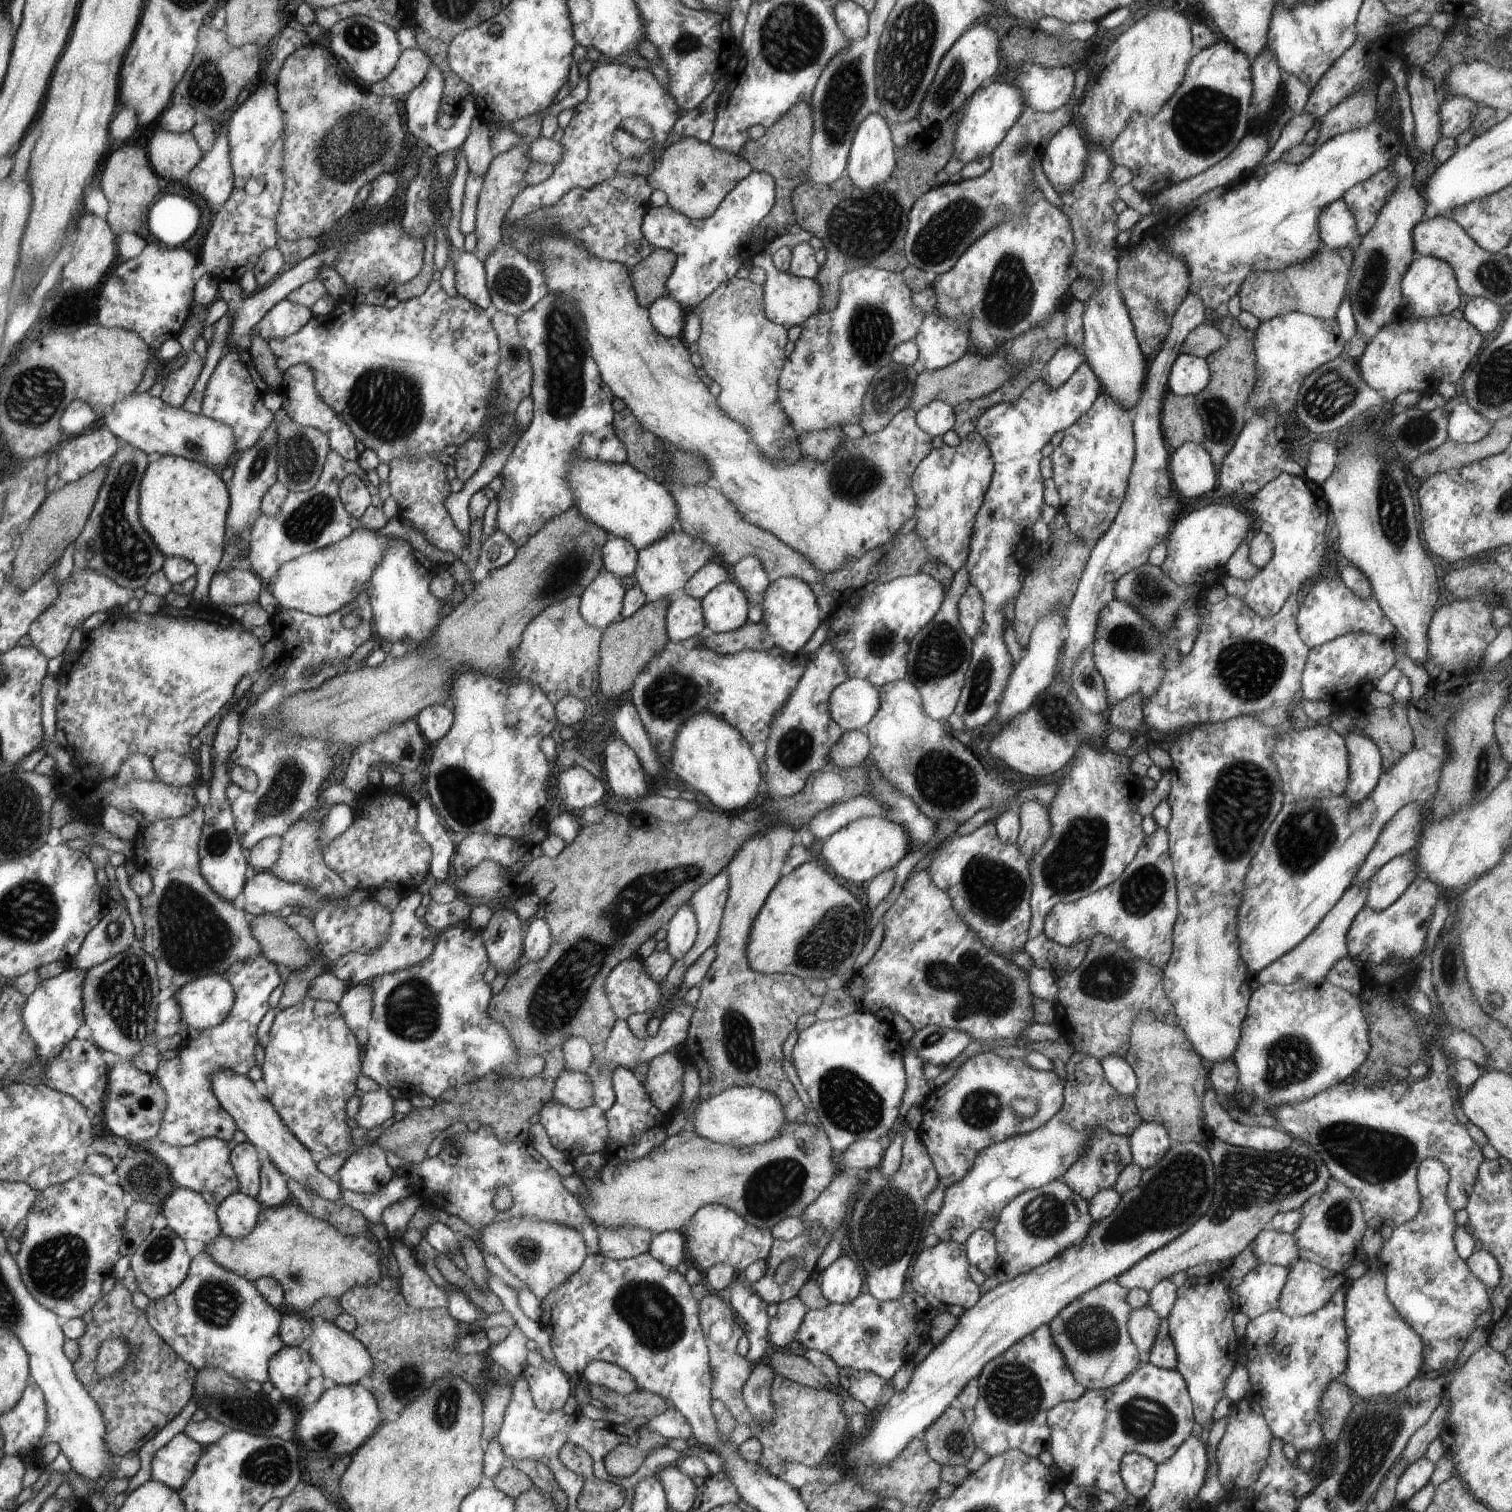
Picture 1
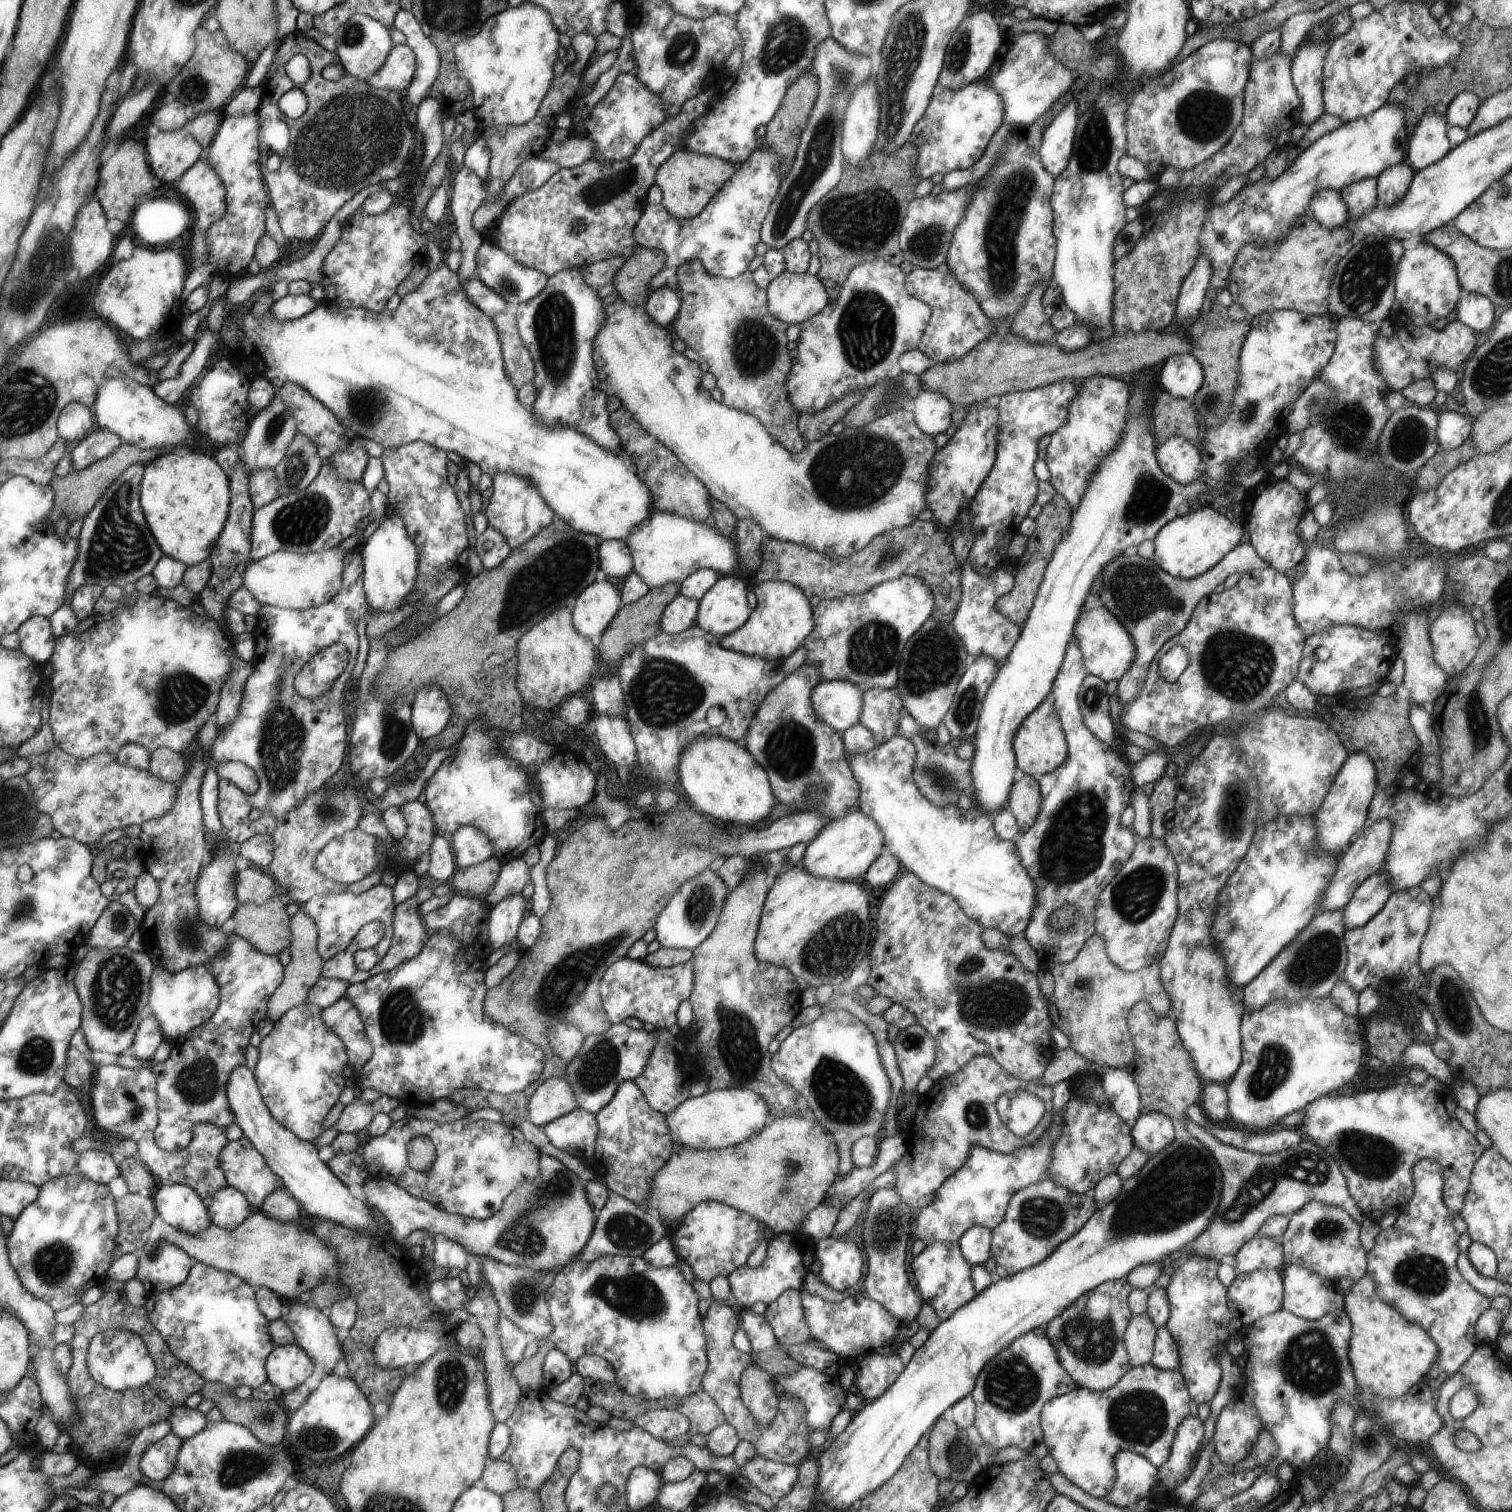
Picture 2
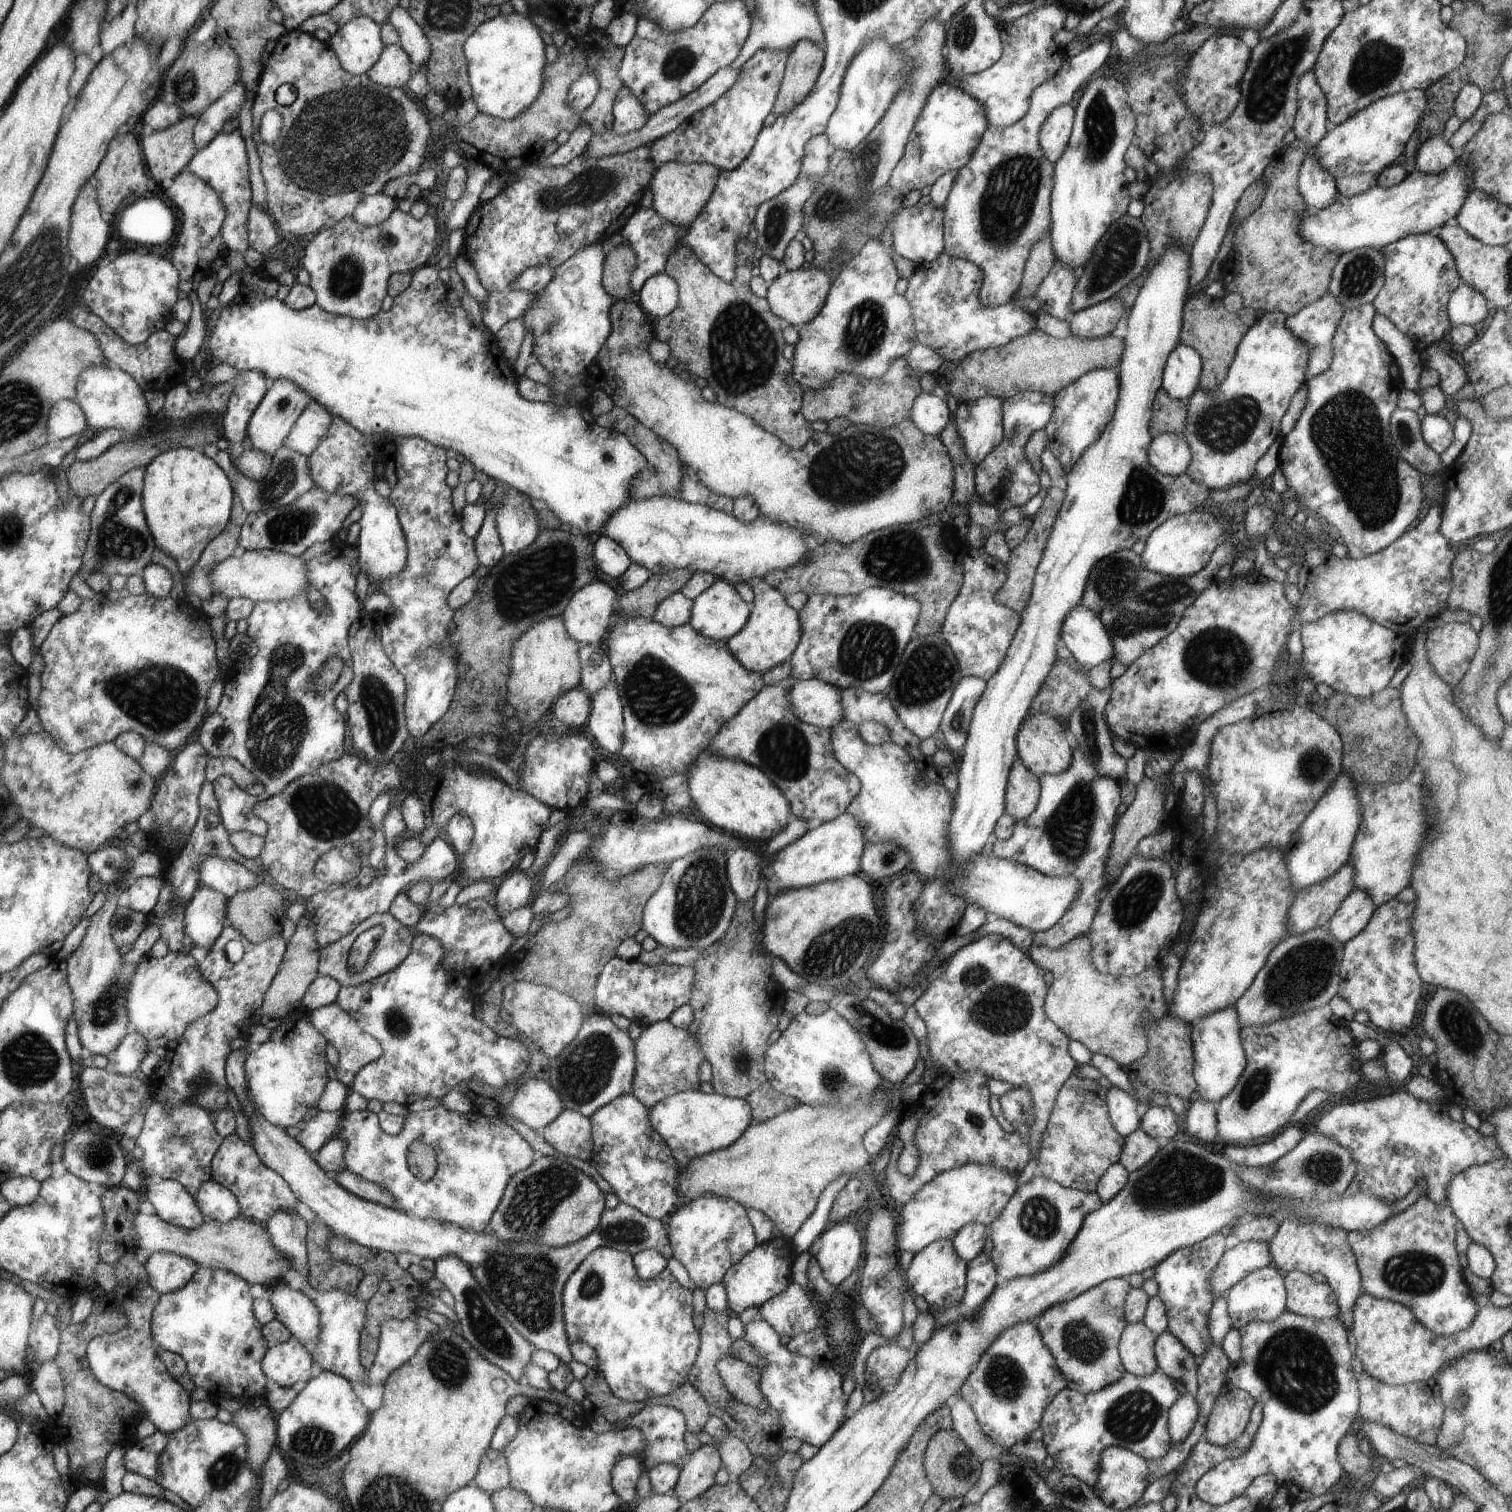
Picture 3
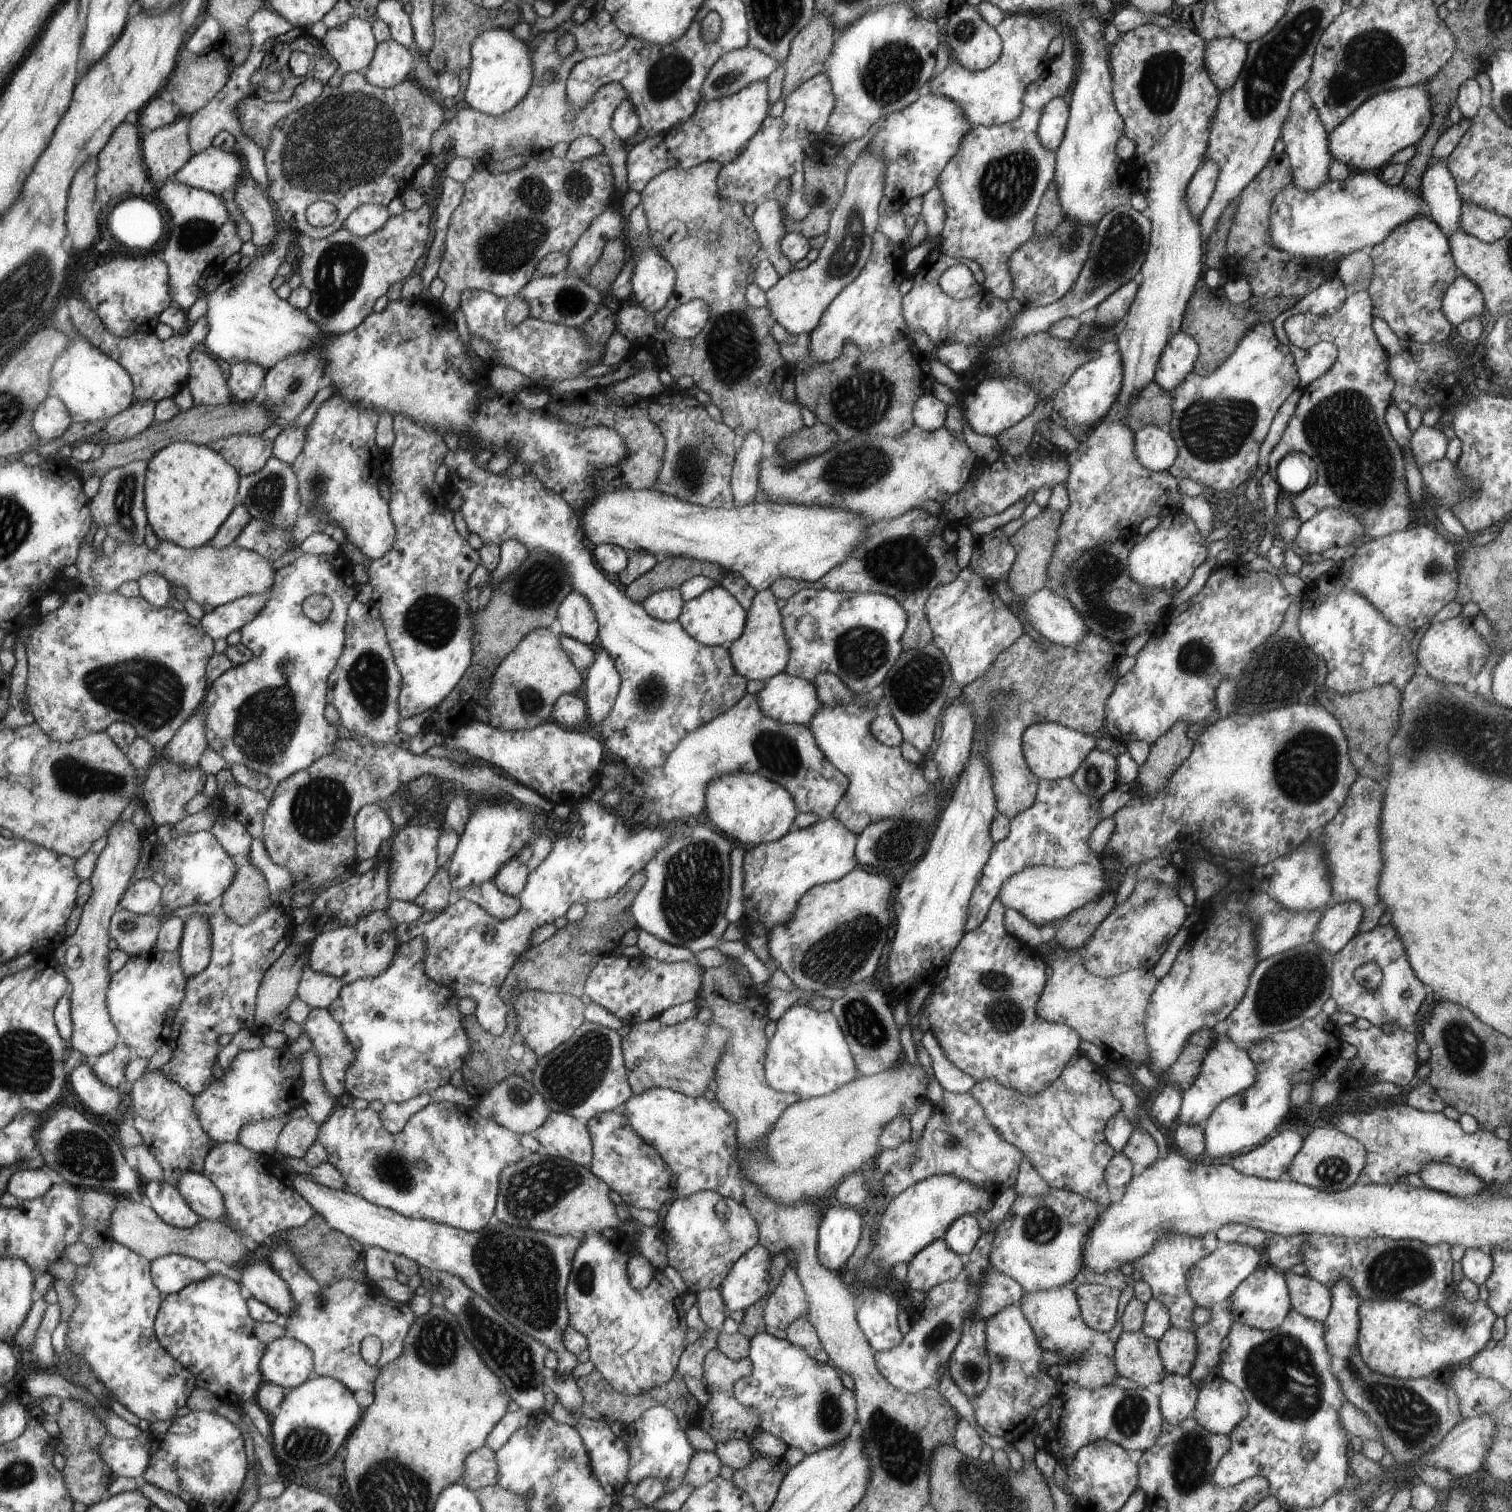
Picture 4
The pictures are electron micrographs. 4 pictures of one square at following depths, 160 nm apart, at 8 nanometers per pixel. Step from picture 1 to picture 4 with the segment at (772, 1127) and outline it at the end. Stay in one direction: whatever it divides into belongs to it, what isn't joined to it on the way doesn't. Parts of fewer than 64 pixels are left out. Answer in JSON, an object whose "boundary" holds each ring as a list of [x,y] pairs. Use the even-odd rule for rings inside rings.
{"boundary":[[[657,1088],[641,1095],[633,1094],[621,1110],[628,1117],[631,1127],[660,1153],[675,1174],[678,1196],[687,1197],[697,1192],[714,1191],[743,1204],[746,1182],[740,1174],[735,1157],[738,1152],[737,1120],[728,1108],[724,1108],[724,1104],[716,1099],[707,1100],[703,1096],[691,1097],[672,1089]]]}

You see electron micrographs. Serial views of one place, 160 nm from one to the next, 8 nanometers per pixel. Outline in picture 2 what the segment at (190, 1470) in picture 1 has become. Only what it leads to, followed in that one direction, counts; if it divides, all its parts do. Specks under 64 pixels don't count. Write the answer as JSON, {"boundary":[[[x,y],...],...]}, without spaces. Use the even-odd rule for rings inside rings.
{"boundary":[[[174,1433],[167,1434],[149,1446],[139,1462],[141,1473],[150,1480],[167,1479],[175,1470],[177,1457],[181,1451],[184,1440]]]}

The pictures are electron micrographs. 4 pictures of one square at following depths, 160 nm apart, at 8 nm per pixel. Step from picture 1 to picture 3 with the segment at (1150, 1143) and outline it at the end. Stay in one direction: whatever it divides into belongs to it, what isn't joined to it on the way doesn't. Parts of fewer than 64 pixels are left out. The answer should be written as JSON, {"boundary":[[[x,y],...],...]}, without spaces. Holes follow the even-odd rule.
{"boundary":[[[1152,1104],[1143,1111],[1139,1128],[1149,1137],[1158,1139],[1159,1142],[1168,1142],[1178,1134],[1176,1114],[1170,1109],[1170,1106]]]}

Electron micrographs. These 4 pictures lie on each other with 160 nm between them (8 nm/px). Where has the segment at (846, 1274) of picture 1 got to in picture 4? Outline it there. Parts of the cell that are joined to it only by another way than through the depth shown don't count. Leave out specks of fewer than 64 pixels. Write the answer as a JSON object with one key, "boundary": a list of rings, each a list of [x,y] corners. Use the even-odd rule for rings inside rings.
{"boundary":[[[836,1204],[819,1224],[818,1257],[827,1269],[839,1274],[862,1238],[862,1216],[846,1205]]]}

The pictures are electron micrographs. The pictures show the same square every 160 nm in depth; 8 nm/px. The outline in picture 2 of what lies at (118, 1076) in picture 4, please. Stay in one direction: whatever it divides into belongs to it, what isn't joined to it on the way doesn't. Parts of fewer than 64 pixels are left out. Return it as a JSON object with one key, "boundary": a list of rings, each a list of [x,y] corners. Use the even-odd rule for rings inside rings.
{"boundary":[[[147,1014],[140,1024],[130,1054],[149,1065],[162,1042],[166,1042],[166,1038],[157,1018]]]}

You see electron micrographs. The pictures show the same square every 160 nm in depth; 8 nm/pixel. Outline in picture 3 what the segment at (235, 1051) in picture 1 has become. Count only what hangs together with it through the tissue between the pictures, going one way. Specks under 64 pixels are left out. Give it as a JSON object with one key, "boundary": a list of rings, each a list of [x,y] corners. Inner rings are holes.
{"boundary":[[[224,927],[215,943],[208,949],[199,968],[204,978],[219,993],[218,1006],[200,1019],[196,1019],[187,1032],[171,1046],[168,1060],[149,1078],[152,1101],[165,1105],[198,1105],[211,1114],[228,1107],[226,1066],[232,1052],[230,1042],[234,1038],[246,1038],[250,1026],[263,1022],[261,1008],[271,984],[279,972],[287,950],[287,942],[281,935],[274,935],[262,943],[252,944],[239,930]],[[232,940],[242,942],[244,954],[239,962],[232,963],[226,955],[225,946]]]}

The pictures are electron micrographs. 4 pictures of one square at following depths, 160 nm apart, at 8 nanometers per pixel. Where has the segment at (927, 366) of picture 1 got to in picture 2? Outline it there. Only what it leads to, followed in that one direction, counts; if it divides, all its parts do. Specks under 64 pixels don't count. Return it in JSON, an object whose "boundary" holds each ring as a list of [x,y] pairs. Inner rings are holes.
{"boundary":[[[946,263],[935,269],[914,267],[910,274],[905,276],[905,287],[910,296],[920,299],[932,309],[930,320],[917,348],[934,364],[958,360],[990,333],[1010,332],[1008,322],[990,320],[982,312],[974,295],[958,282]]]}

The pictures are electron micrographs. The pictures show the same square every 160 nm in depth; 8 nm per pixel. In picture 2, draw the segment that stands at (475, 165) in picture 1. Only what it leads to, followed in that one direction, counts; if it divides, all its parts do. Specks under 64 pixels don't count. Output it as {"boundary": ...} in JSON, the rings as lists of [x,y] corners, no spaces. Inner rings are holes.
{"boundary":[[[460,167],[452,182],[450,212],[455,218],[456,234],[461,238],[462,260],[456,275],[462,282],[477,274],[476,253],[484,242],[474,231],[473,216],[485,199],[483,180],[468,167]]]}

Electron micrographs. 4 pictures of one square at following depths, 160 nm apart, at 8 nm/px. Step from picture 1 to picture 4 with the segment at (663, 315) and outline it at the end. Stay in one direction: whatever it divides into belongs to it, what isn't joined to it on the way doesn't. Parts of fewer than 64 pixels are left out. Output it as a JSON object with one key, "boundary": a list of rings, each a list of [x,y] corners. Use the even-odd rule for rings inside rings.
{"boundary":[[[639,203],[629,216],[628,238],[625,241],[630,244],[630,249],[633,251],[632,254],[637,258],[632,278],[634,286],[632,300],[638,302],[648,312],[662,311],[672,299],[672,296],[674,296],[678,274],[675,272],[675,268],[667,260],[664,260],[659,249],[652,244],[650,224],[642,203]]]}

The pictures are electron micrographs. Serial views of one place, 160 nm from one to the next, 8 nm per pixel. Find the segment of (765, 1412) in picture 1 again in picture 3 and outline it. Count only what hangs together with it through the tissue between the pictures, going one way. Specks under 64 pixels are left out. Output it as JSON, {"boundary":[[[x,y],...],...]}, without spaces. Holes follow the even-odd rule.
{"boundary":[[[734,1356],[719,1360],[717,1369],[734,1400],[761,1411],[770,1408],[769,1400],[760,1388],[761,1369]]]}

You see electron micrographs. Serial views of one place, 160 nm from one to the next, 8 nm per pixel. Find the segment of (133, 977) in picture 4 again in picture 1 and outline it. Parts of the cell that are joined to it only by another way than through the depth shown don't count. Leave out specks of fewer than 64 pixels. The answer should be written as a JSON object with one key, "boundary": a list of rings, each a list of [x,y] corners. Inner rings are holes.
{"boundary":[[[208,975],[193,980],[175,993],[185,1034],[192,1027],[209,1029],[224,1022],[236,1000],[236,988],[226,976]]]}

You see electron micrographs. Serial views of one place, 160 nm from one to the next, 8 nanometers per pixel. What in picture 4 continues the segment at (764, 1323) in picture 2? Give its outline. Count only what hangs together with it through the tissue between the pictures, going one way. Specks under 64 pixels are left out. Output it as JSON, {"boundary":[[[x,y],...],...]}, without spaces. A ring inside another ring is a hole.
{"boundary":[[[768,1330],[749,1341],[753,1371],[736,1382],[734,1391],[742,1404],[760,1413],[760,1430],[771,1432],[788,1447],[798,1447],[806,1455],[848,1438],[850,1428],[856,1422],[854,1391],[842,1386],[838,1372],[828,1366],[828,1362],[817,1361],[799,1345],[778,1339]]]}

